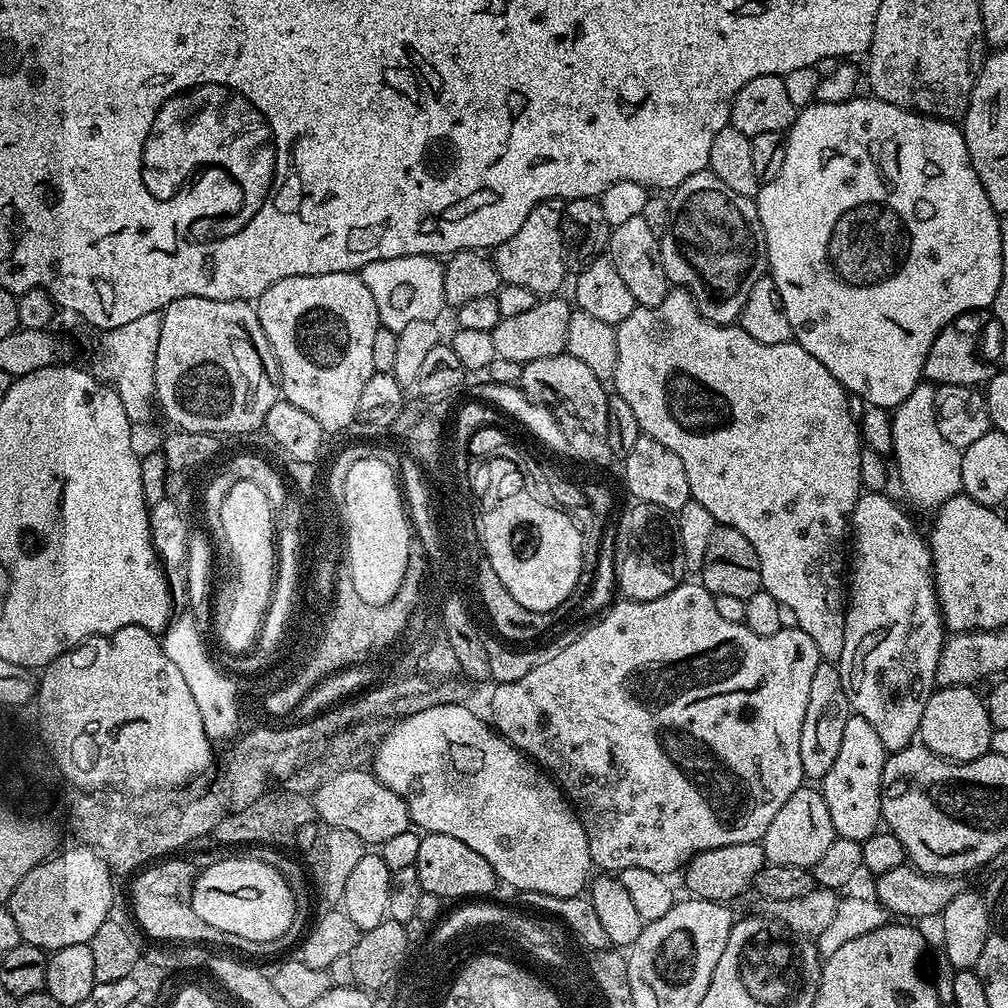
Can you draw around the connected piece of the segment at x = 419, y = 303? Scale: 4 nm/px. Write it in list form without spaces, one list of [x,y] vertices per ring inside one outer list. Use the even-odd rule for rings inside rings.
[[[403,256],[402,258],[386,258],[378,262],[370,262],[358,273],[360,280],[366,282],[366,290],[374,297],[378,306],[378,314],[383,327],[398,333],[402,326],[409,322],[422,322],[423,320],[439,321],[440,311],[446,308],[444,298],[444,264],[434,256]]]

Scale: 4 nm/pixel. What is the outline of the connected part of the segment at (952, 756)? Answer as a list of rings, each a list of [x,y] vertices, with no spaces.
[[[972,686],[937,687],[922,710],[922,722],[918,733],[919,743],[938,754],[944,760],[957,764],[987,756],[992,746],[994,731],[988,717],[985,697]]]

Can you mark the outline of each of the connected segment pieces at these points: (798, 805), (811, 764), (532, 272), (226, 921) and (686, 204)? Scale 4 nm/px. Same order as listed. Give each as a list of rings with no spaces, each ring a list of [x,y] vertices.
[[[802,786],[794,790],[790,798],[786,798],[782,810],[778,810],[778,814],[774,814],[774,819],[770,821],[770,826],[766,826],[766,834],[762,841],[764,859],[769,864],[798,866],[811,870],[818,858],[822,858],[822,854],[826,854],[826,850],[837,839],[823,791],[816,786]]]
[[[822,662],[818,670],[814,670],[814,678],[810,681],[806,718],[802,718],[802,770],[809,781],[823,781],[830,766],[834,766],[834,761],[838,758],[838,749],[842,747],[842,733],[849,715],[848,699],[842,690],[839,667],[832,662]]]
[[[552,202],[534,206],[530,214],[526,214],[526,222],[514,234],[514,238],[506,238],[494,249],[494,263],[501,281],[505,284],[526,286],[526,290],[534,290],[538,298],[555,296],[564,284],[564,275],[568,272],[568,264],[564,261],[564,232],[560,229],[562,212]]]
[[[233,855],[230,859],[221,858],[208,868],[199,869],[195,882],[192,883],[192,905],[194,914],[206,922],[206,926],[214,926],[214,930],[222,930],[226,934],[238,934],[238,938],[246,938],[250,942],[270,942],[282,937],[293,922],[296,902],[291,888],[282,874],[272,865],[264,861],[248,859],[247,856]]]
[[[705,170],[694,174],[690,178],[686,178],[686,182],[682,182],[677,186],[671,193],[668,205],[670,206],[670,226],[666,229],[663,236],[660,237],[660,257],[668,275],[669,285],[682,288],[684,291],[690,293],[692,301],[696,303],[698,310],[702,314],[702,318],[706,318],[715,324],[735,325],[742,314],[742,306],[746,306],[746,298],[750,298],[750,290],[754,290],[754,282],[758,282],[758,278],[762,278],[768,272],[766,238],[762,230],[762,222],[758,218],[755,199],[751,196],[734,194],[734,190],[730,190],[730,186],[726,186],[726,182],[719,180],[713,172]]]

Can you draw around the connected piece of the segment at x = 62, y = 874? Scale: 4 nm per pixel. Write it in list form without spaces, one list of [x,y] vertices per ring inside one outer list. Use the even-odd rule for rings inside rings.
[[[73,846],[65,852],[49,855],[12,892],[6,905],[18,922],[23,943],[56,952],[66,946],[87,944],[98,926],[110,919],[113,873],[95,848]]]

